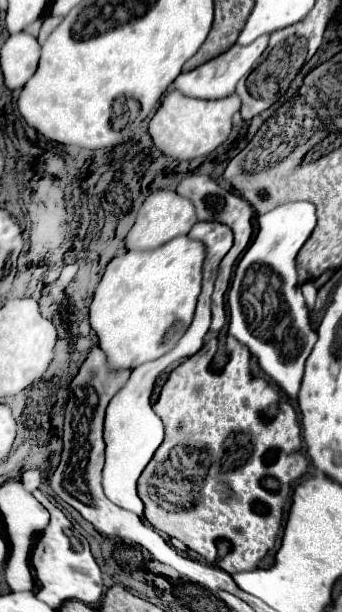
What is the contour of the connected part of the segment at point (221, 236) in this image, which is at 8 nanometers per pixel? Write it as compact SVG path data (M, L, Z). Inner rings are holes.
M216 221L196 223L190 229L188 237L198 239L206 247L206 261L204 261L204 271L202 271L204 279L202 279L202 291L198 297L196 311L210 311L210 295L214 289L216 271L218 271L218 265L224 259L224 255L230 251L234 237L232 237L230 227L216 223Z

